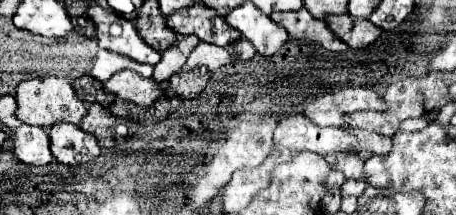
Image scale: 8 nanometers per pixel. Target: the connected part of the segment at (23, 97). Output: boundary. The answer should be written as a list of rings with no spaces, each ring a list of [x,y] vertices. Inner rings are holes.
[[[34,77],[22,81],[16,89],[16,103],[18,103],[18,119],[36,125],[36,127],[52,127],[56,123],[80,123],[82,117],[88,113],[86,105],[76,97],[72,85],[62,77]]]

